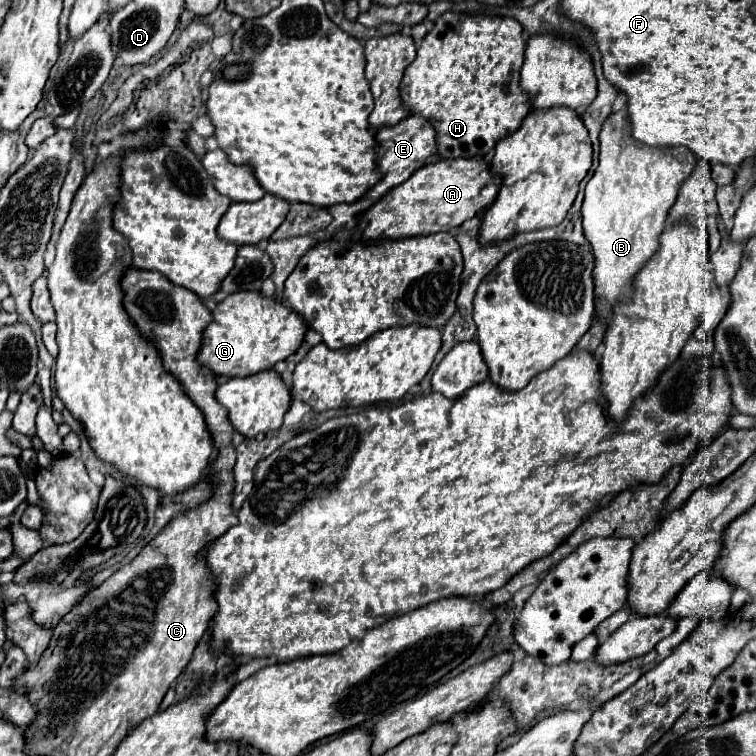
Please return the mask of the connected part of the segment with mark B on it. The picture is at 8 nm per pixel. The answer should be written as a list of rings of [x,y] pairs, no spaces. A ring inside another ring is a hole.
[[[626,105],[620,111],[610,113],[604,121],[600,131],[600,163],[592,179],[586,183],[582,203],[584,233],[596,257],[596,297],[604,297],[610,305],[616,305],[620,299],[630,295],[628,291],[632,291],[636,269],[640,269],[656,253],[658,237],[666,227],[666,215],[678,197],[680,185],[698,161],[686,147],[682,147],[682,163],[670,155],[662,155],[658,149],[646,151],[646,147],[638,143],[630,131]],[[668,159],[672,159],[672,177],[664,177],[668,175],[664,169],[670,169]]]

